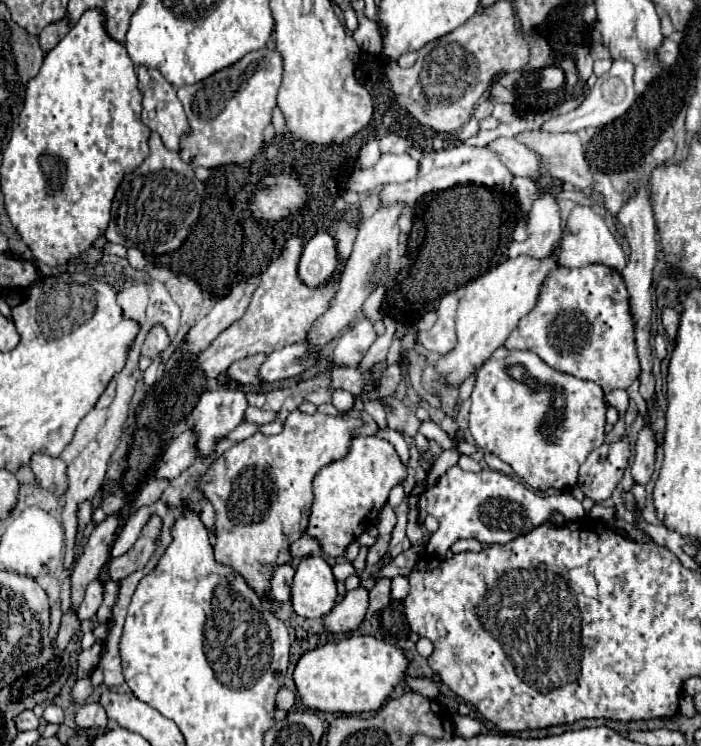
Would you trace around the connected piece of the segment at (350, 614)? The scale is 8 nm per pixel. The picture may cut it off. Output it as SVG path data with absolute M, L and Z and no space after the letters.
M364 587L348 591L346 597L324 617L326 629L330 633L356 631L364 621L366 609L368 609L368 591Z

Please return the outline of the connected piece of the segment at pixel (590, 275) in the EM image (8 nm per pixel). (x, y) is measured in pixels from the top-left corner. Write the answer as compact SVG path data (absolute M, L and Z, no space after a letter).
M556 265L546 275L534 309L520 319L518 327L506 339L506 347L532 351L556 371L598 383L604 393L614 389L628 389L640 373L636 343L632 339L632 315L628 315L628 291L620 279L620 273L606 265L586 265L580 269Z

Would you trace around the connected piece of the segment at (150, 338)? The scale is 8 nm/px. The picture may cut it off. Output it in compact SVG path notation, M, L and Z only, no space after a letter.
M154 325L148 335L146 335L146 341L142 345L142 355L154 359L158 353L162 353L166 347L170 345L170 337L166 333L166 329L162 325Z

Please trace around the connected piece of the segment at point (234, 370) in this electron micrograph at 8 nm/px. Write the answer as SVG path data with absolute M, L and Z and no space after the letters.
M262 353L238 359L228 367L226 375L242 385L260 385L260 379L256 379L256 367L260 367L262 361L264 361Z

